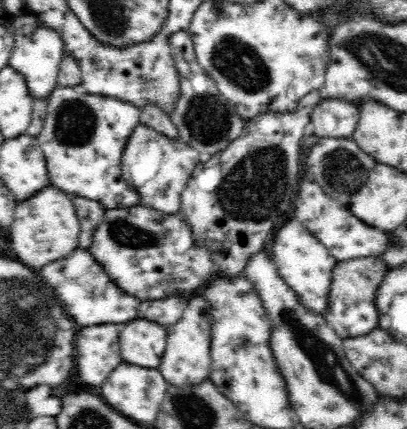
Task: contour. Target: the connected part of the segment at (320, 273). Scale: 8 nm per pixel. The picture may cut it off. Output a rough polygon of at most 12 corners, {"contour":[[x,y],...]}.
{"contour":[[292,216],[274,236],[278,274],[326,312],[336,260]]}

